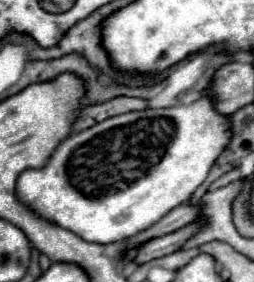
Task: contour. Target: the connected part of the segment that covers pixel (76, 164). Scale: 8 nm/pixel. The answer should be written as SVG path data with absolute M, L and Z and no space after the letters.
M210 94L200 96L192 104L128 112L64 138L44 168L30 168L20 174L16 194L20 202L36 210L42 218L78 234L82 240L112 244L136 236L166 216L166 212L184 204L206 180L210 168L228 148L230 140L232 122L222 120L222 116L214 112L214 100L210 100Z

